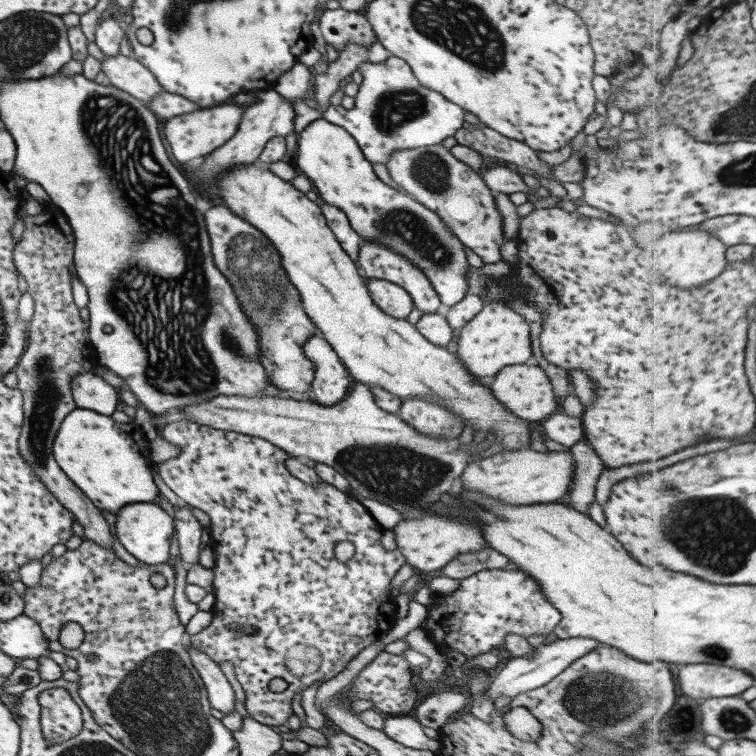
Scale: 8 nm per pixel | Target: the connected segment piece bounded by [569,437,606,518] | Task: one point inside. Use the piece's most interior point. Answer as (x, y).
(588, 467)

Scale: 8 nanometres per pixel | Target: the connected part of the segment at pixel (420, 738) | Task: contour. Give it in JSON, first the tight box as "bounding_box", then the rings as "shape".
{"bounding_box":[383,716,441,752],"shape":[[[386,716],[383,731],[396,742],[415,748],[437,752],[441,744],[438,739],[430,739],[422,729],[422,723],[414,716]]]}

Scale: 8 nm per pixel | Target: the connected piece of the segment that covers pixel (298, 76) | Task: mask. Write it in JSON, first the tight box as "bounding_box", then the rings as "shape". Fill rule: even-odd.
{"bounding_box":[273,62,314,101],"shape":[[[297,62],[289,71],[280,75],[275,82],[273,89],[279,92],[283,98],[298,98],[304,101],[308,96],[308,86],[314,77],[314,72],[309,66]]]}

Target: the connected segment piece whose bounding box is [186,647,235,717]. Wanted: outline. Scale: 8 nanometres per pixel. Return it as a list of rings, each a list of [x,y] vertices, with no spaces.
[[[196,647],[186,649],[191,658],[191,663],[205,684],[211,707],[223,712],[224,717],[230,711],[234,711],[234,690],[228,678],[222,673],[219,664]]]

